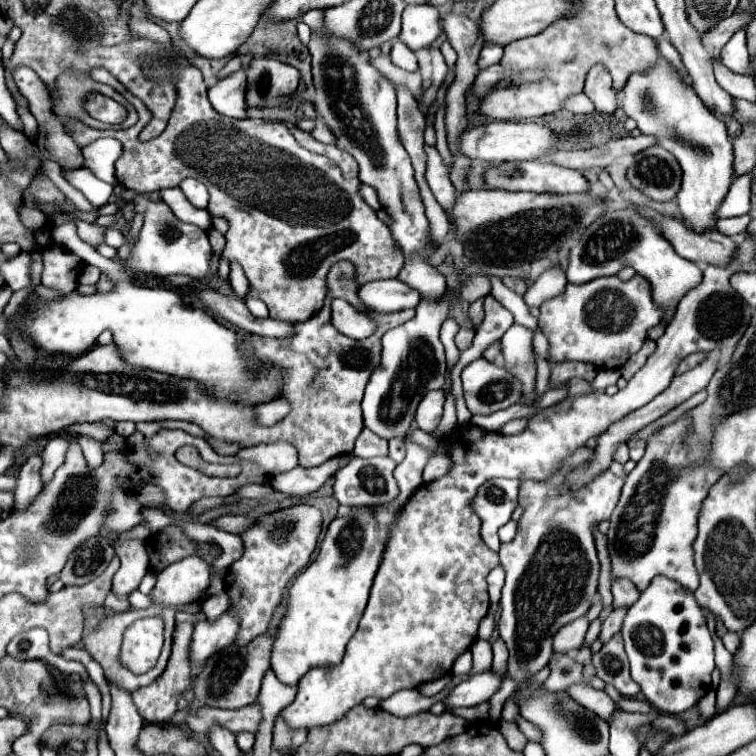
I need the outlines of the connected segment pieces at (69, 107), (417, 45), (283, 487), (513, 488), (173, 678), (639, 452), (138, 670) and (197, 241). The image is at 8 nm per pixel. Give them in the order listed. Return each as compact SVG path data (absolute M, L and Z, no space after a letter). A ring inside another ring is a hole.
M66 72L58 78L58 92L60 92L60 98L56 100L54 104L54 114L56 116L72 116L72 118L78 118L82 120L84 124L92 126L92 128L108 128L108 124L100 122L100 120L94 120L86 110L84 110L84 102L86 98L92 94L92 92L100 92L104 96L110 96L114 100L118 100L120 104L126 106L128 110L128 118L120 124L120 128L130 128L138 122L138 112L136 108L122 96L118 94L114 88L110 86L102 86L102 84L94 84L90 80L88 74L74 74L74 72Z
M410 4L402 14L400 40L410 50L428 48L440 34L440 14L430 4Z
M332 458L318 466L318 468L292 468L292 470L275 475L272 478L274 490L290 496L302 496L316 492L331 476L344 466L340 458Z
M492 478L480 486L480 492L476 492L472 500L472 508L482 520L482 538L492 552L500 550L498 530L510 520L518 506L518 486L520 480Z
M178 624L176 626L172 656L168 660L168 666L166 666L162 678L158 682L146 686L146 688L140 688L140 690L132 692L132 700L134 700L142 720L146 724L166 724L166 722L170 722L170 718L176 712L178 696L182 696L186 690L192 688L192 672L190 672L190 664L188 664L188 656L186 656L188 646L190 646L190 638L192 638L192 630L194 630L192 624Z
M630 440L630 442L628 442L628 448L630 448L630 460L638 462L638 460L644 456L646 442L644 442L644 440Z
M142 618L134 622L124 634L120 664L134 674L144 674L154 668L164 644L164 620Z
M138 194L132 200L132 206L134 206L136 214L144 216L144 224L142 224L138 240L134 242L130 258L124 260L126 270L156 274L160 278L166 278L172 274L182 274L182 276L200 280L206 276L206 272L210 268L212 248L208 242L208 234L204 230L200 230L194 224L186 224L186 222L178 220L164 200L150 200L148 196Z

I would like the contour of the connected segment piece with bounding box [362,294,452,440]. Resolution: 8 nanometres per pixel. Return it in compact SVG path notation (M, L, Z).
M444 294L440 302L428 302L428 298L422 298L420 304L416 306L416 316L412 320L384 334L382 362L372 372L362 400L364 426L370 428L380 438L386 440L406 438L410 434L410 426L414 422L420 398L424 398L428 390L442 388L446 372L446 356L444 356L444 346L440 342L440 326L448 318L450 304L452 304L450 294Z

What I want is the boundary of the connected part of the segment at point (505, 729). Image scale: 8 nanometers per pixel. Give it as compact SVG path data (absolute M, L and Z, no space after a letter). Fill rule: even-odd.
M500 720L498 722L498 730L502 730L502 734L504 734L504 738L506 738L506 742L508 742L508 746L512 750L518 750L520 752L526 746L526 738L522 736L522 732L518 730L518 726L514 722Z

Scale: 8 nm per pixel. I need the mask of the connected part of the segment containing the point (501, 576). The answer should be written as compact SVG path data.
M501 565L495 567L487 577L490 606L499 603L501 589L505 581L505 572Z

